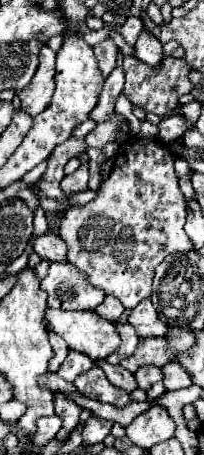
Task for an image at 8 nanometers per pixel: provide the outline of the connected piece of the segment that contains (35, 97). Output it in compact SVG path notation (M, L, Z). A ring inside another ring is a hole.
M42 45L38 57L40 57L40 65L38 65L36 75L32 77L30 85L20 91L22 109L26 109L30 115L38 115L42 109L46 109L54 93L54 57L56 53L48 45Z

